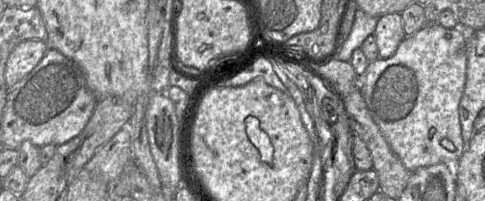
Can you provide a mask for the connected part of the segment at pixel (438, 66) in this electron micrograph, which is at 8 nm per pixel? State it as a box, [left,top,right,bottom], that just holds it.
[359,24,467,171]

